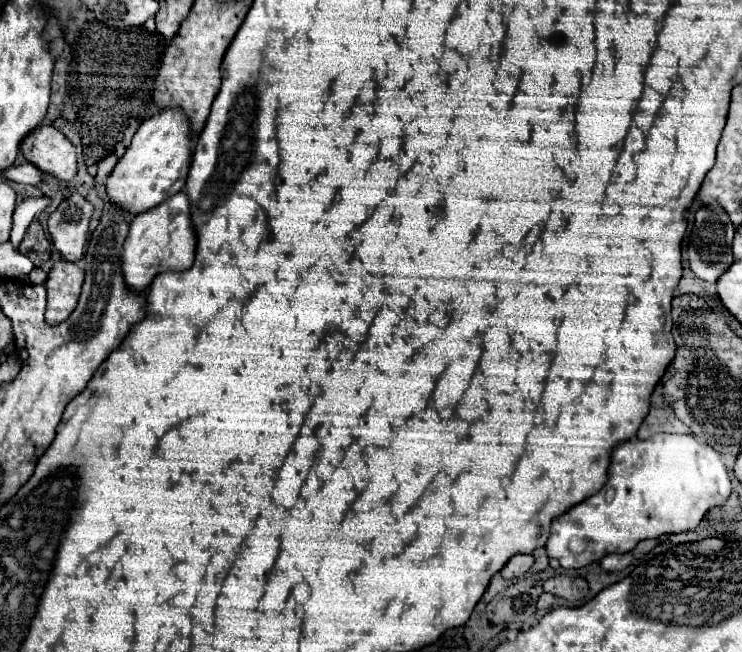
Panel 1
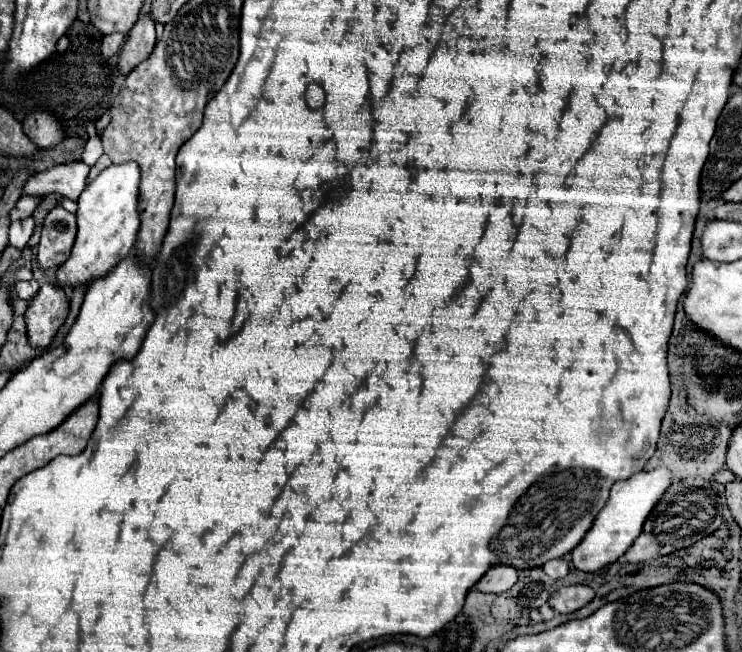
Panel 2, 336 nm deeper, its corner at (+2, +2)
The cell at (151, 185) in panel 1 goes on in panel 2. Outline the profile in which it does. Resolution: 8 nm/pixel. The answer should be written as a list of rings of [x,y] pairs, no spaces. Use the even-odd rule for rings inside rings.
[[[134,162],[106,168],[94,182],[90,182],[78,198],[78,236],[70,258],[58,268],[56,284],[64,288],[86,288],[90,282],[104,278],[118,262],[122,262],[134,248],[140,228],[138,216],[138,182],[140,168]]]

